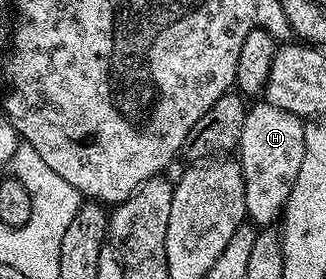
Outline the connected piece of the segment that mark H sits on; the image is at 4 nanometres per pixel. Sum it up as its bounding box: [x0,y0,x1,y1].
[236,102,304,229]

